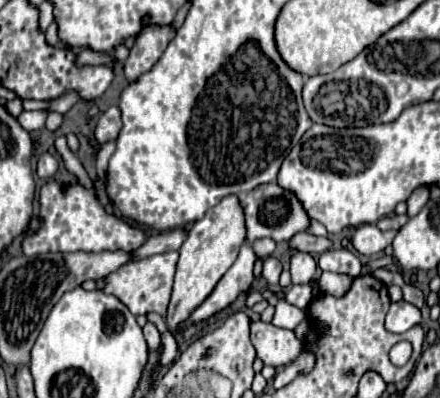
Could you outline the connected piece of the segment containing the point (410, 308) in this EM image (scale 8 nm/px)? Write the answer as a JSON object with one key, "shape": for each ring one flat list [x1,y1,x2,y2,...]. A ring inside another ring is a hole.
{"shape":[[399,301,399,303,391,303,391,309,385,319,385,329,391,333,405,333,419,321,421,321,419,309,407,301]]}

